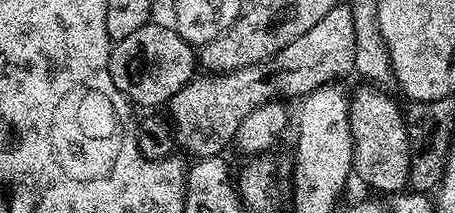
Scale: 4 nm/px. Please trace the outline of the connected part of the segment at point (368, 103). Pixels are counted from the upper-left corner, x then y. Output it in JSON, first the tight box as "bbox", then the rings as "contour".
{"bbox":[349,85,411,193],"contour":[[[362,85],[349,95],[349,125],[351,140],[355,146],[353,171],[363,183],[375,191],[399,193],[408,186],[411,178],[411,146],[407,136],[407,120],[404,108],[398,107],[387,96],[386,90],[374,85]]]}

